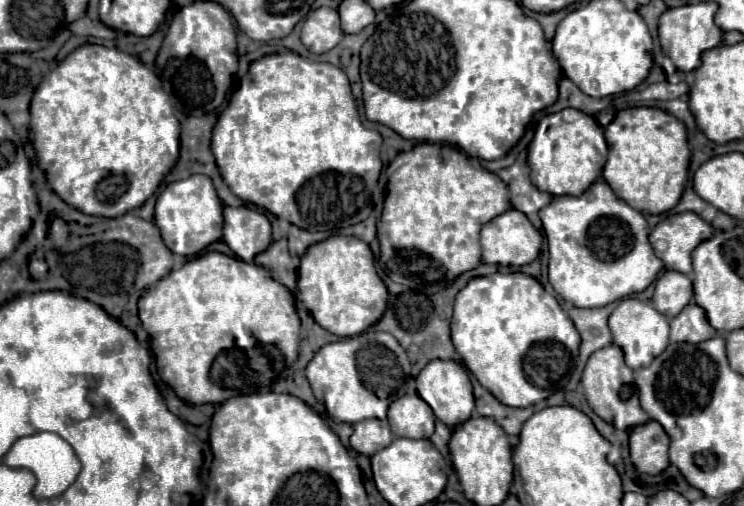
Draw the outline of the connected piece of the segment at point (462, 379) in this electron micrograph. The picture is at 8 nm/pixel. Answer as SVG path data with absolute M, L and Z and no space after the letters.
M432 360L418 374L416 386L418 386L420 398L434 410L436 418L442 420L450 428L464 424L474 412L474 394L472 394L472 384L470 384L468 372L462 368L462 364L458 364L454 360Z

